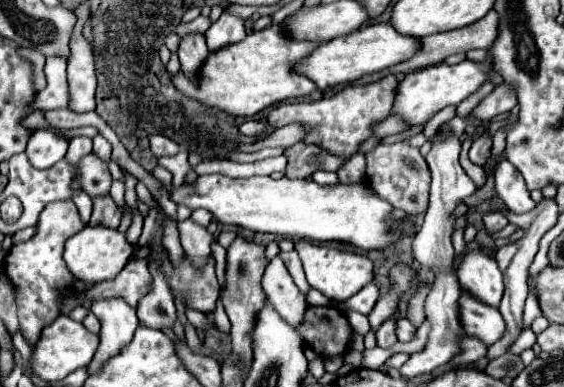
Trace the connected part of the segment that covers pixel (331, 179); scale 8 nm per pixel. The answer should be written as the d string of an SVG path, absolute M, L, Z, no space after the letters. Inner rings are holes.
M314 172L314 174L312 174L312 180L318 182L320 186L322 186L322 184L324 184L324 186L336 186L336 184L340 182L338 176L332 174L332 172Z

